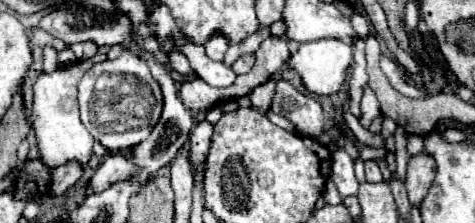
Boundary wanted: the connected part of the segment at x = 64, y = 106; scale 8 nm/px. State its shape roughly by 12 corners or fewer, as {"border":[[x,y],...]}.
{"border":[[105,54],[33,84],[41,160],[87,164],[93,136],[79,120],[77,82]]}

